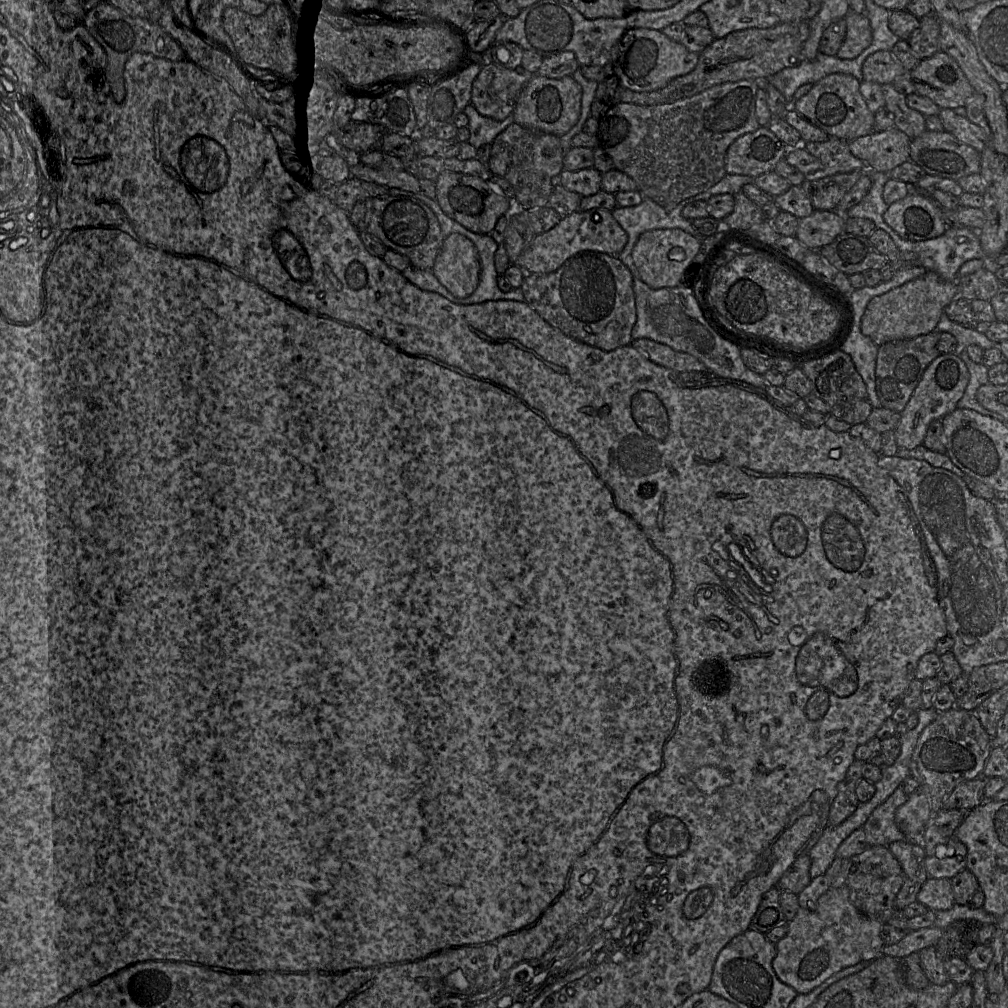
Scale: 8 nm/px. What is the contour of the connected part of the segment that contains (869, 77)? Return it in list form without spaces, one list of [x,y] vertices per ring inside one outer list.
[[[879,50],[869,55],[862,65],[863,81],[893,84],[902,76],[907,76],[902,63],[889,51]]]

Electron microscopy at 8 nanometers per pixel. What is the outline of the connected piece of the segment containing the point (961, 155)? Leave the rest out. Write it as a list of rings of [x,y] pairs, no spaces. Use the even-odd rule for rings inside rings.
[[[925,130],[911,139],[910,160],[927,175],[956,182],[981,170],[980,152],[946,131]]]

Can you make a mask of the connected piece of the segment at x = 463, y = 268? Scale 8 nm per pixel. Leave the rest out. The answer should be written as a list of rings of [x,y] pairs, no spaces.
[[[459,233],[445,237],[432,273],[453,296],[470,296],[480,279],[479,255],[473,242]]]

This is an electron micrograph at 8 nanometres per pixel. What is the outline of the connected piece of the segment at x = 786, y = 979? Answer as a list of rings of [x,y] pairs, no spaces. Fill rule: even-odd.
[[[848,885],[830,887],[817,902],[815,910],[799,908],[795,917],[787,923],[788,932],[776,945],[772,966],[780,981],[792,987],[798,994],[807,994],[838,971],[862,961],[873,961],[883,954],[885,943],[881,937],[882,922],[861,913],[850,901]]]

